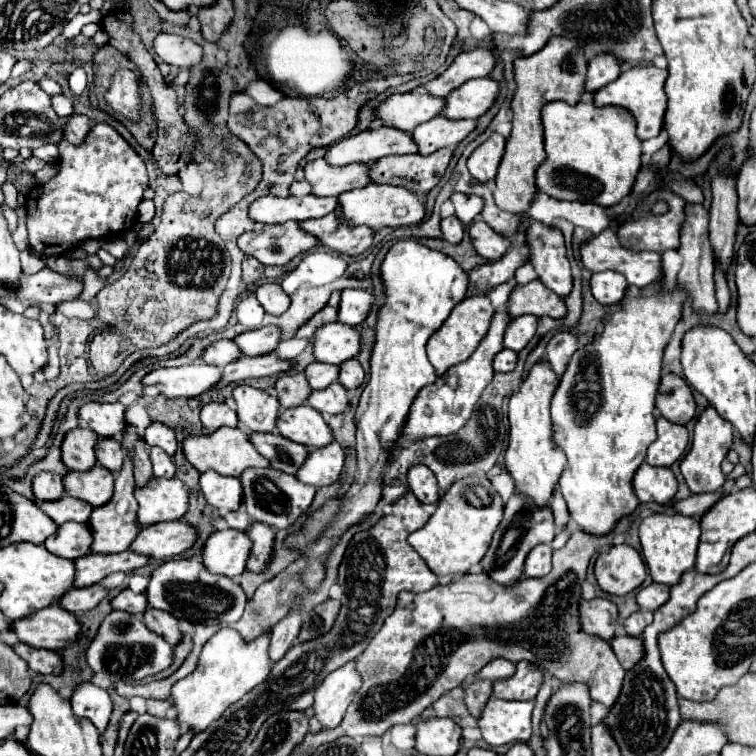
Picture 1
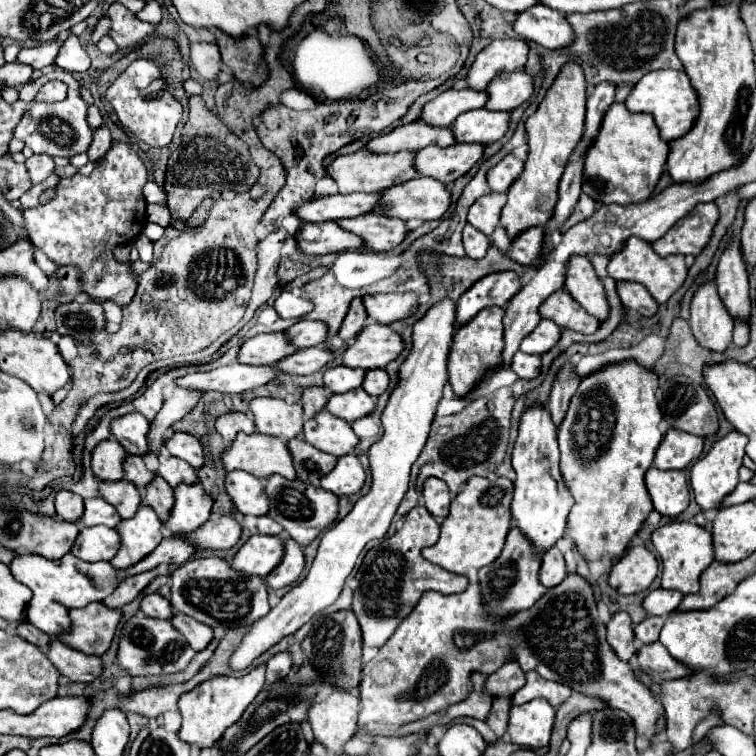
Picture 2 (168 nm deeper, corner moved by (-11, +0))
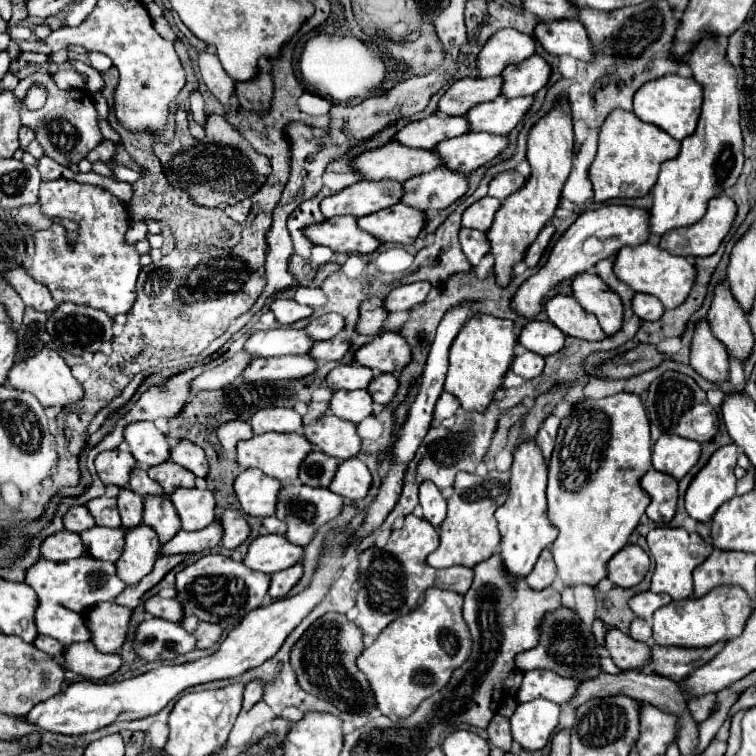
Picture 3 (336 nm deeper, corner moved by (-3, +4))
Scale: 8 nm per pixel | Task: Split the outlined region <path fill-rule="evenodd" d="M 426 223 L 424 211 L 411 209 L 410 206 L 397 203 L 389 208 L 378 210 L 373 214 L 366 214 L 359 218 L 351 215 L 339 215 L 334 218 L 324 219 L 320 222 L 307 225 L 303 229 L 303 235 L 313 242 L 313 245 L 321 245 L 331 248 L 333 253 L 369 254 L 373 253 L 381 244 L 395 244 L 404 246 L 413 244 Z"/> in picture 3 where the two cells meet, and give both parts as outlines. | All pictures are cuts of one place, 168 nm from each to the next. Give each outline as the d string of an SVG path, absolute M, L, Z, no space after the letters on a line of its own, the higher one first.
M397 203L389 208L378 210L356 218L357 226L377 238L382 244L404 246L413 244L422 231L426 218L424 211L411 209Z
M339 215L307 225L303 235L313 242L331 248L333 253L369 254L381 244L377 238L357 226L356 219L351 215Z

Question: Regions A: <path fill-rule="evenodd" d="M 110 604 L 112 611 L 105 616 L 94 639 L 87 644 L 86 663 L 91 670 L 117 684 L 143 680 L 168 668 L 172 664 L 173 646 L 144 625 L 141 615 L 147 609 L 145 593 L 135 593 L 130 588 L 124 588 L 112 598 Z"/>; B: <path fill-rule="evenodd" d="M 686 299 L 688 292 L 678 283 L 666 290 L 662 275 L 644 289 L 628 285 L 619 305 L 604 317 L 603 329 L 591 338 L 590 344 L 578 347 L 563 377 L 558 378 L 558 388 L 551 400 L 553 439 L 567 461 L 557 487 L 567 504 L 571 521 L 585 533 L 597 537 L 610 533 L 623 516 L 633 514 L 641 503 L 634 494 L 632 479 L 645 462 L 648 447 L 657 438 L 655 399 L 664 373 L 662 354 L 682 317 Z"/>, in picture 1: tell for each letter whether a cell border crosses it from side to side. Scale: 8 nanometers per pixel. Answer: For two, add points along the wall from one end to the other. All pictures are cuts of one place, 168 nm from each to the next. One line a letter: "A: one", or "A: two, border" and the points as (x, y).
A: two, border (112, 609), (120, 609), (140, 615)
B: one

